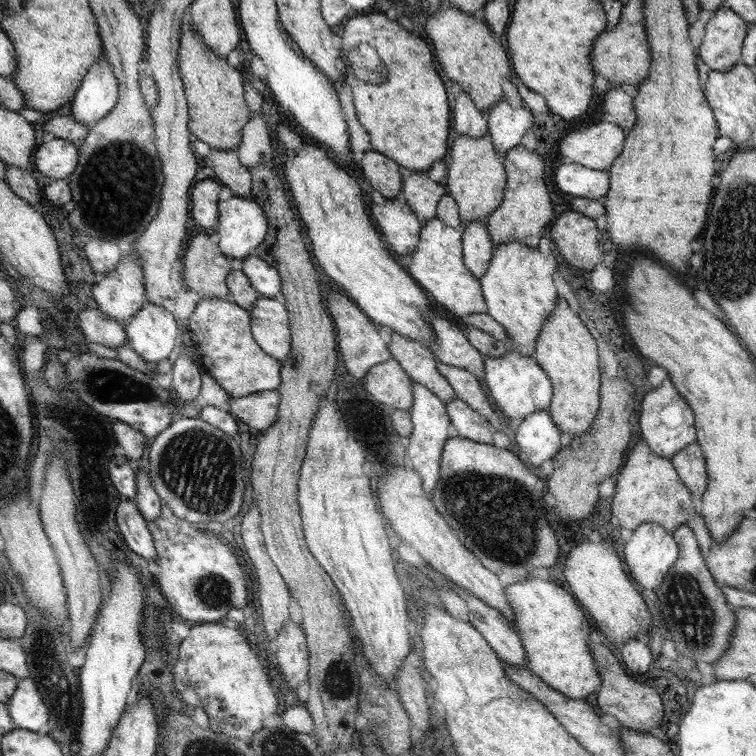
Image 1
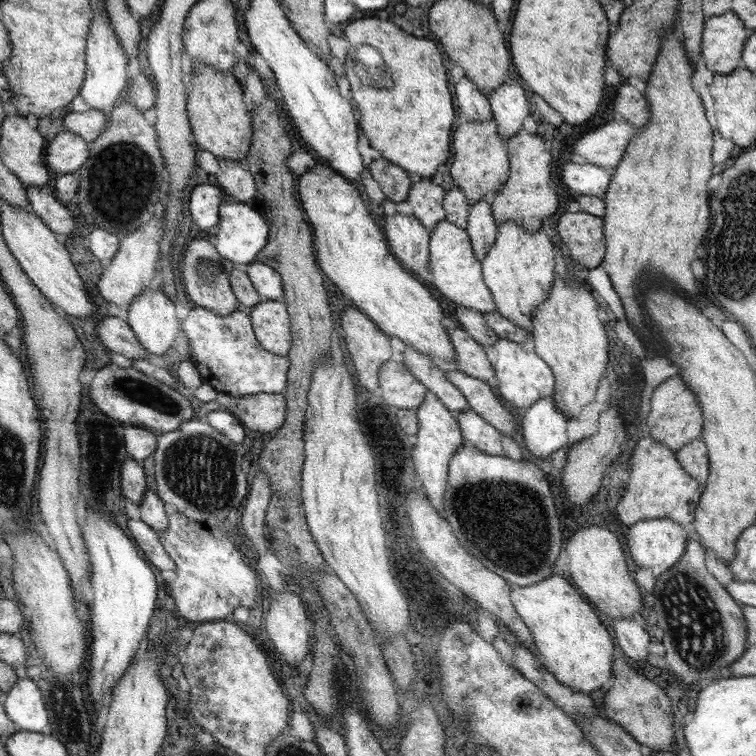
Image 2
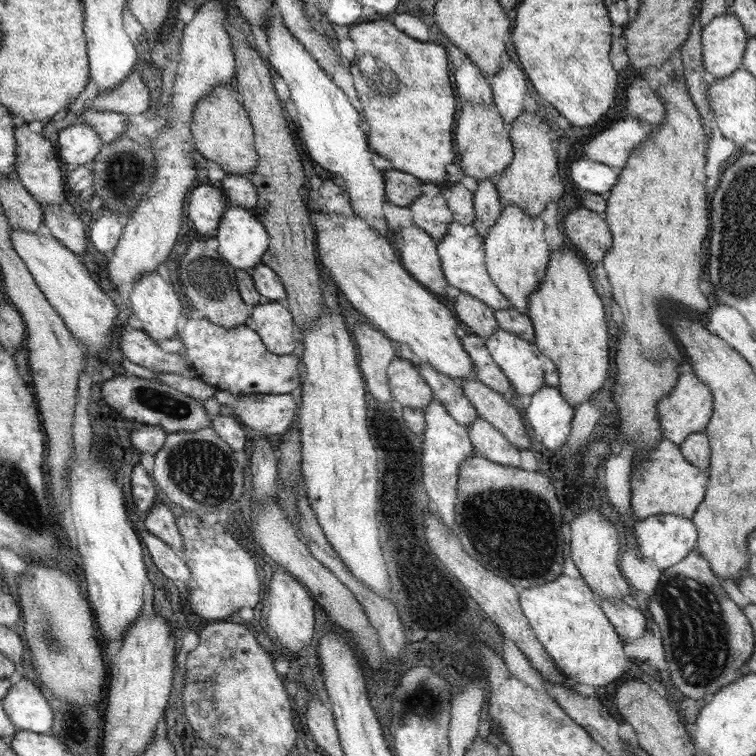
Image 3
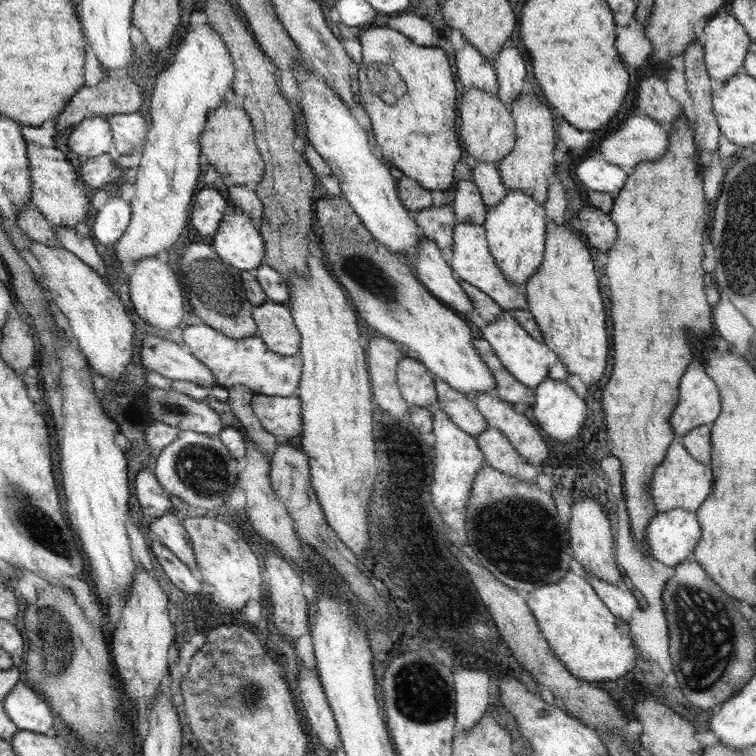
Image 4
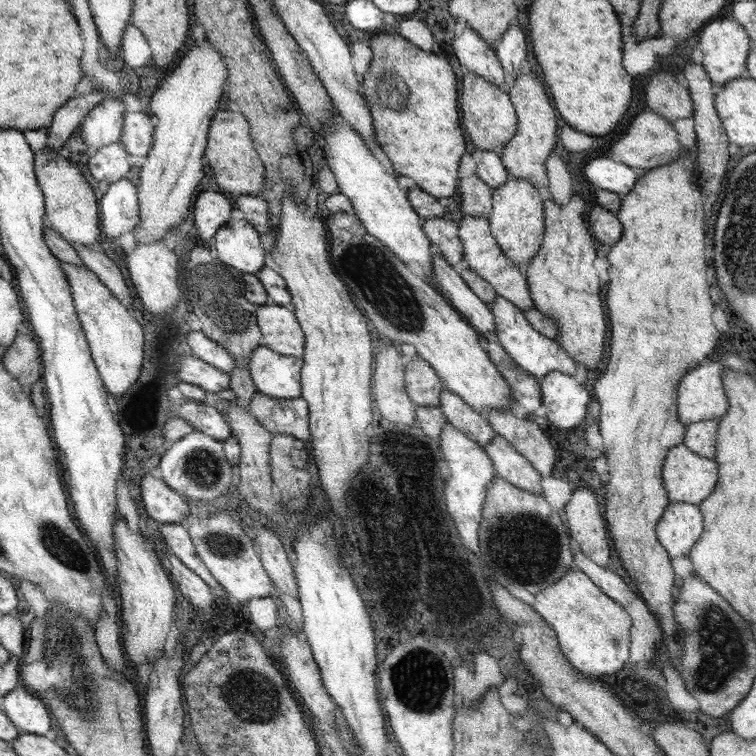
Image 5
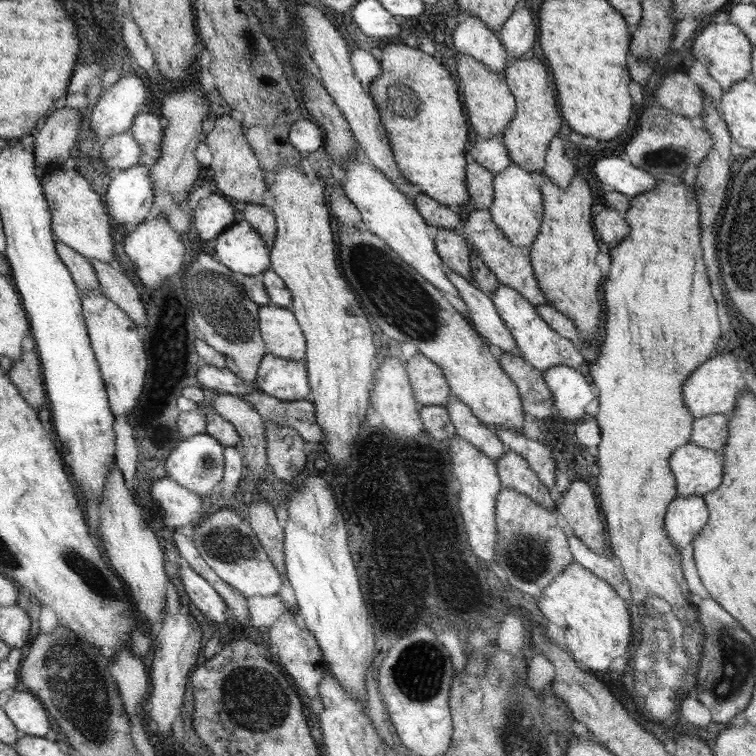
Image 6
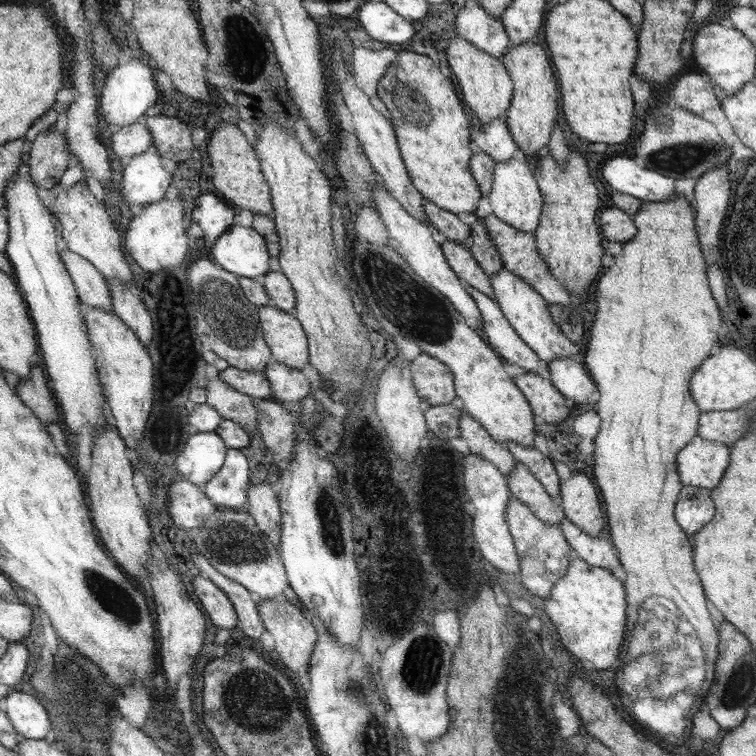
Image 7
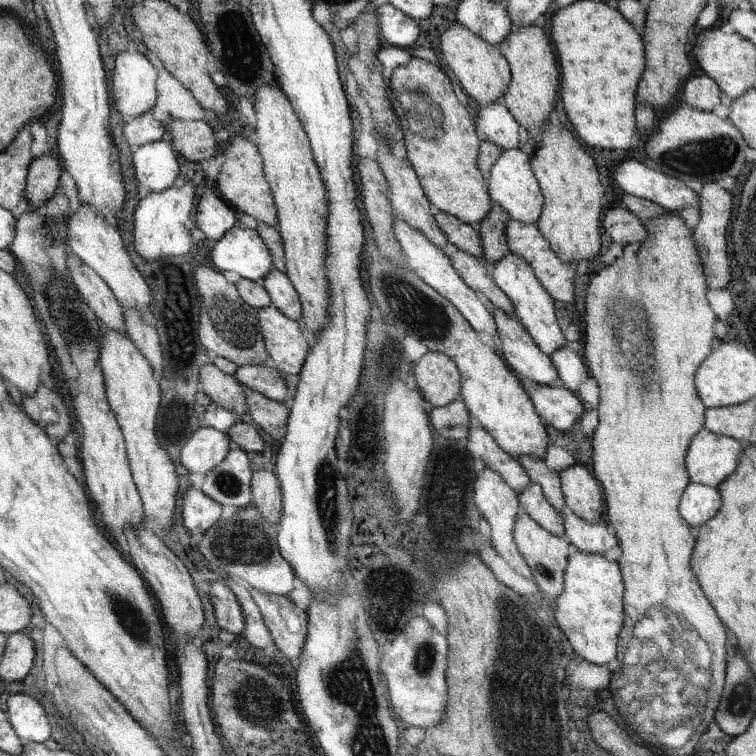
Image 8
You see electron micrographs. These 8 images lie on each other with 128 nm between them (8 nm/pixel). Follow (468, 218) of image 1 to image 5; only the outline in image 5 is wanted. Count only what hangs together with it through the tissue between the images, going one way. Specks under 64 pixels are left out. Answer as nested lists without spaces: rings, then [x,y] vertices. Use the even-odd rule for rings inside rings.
[[[474,72],[462,76],[463,82],[463,128],[472,139],[474,149],[482,151],[502,150],[514,138],[517,115],[510,100],[507,87],[496,86]]]

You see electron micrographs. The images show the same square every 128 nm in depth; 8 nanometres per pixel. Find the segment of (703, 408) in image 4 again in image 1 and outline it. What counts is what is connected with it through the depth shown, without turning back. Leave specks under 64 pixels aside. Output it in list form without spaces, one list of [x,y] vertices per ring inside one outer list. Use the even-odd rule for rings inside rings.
[[[669,378],[664,380],[658,388],[650,390],[644,396],[640,406],[642,406],[640,420],[638,420],[640,434],[657,455],[662,455],[664,458],[674,457],[680,450],[686,449],[688,445],[696,441],[696,414]]]

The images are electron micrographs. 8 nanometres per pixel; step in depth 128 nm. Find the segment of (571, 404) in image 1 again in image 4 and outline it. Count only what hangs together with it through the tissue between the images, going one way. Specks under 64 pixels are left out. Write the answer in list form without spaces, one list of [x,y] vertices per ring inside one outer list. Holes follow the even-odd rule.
[[[547,220],[546,257],[535,276],[522,289],[528,301],[527,309],[542,333],[542,341],[559,355],[571,374],[580,376],[584,386],[596,384],[604,376],[610,340],[592,254],[574,227]]]

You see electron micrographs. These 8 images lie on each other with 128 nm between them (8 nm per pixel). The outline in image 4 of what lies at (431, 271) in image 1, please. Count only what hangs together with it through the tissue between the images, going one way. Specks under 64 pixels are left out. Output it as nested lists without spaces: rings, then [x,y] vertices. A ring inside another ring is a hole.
[[[457,222],[454,228],[454,246],[452,246],[452,258],[450,258],[456,277],[461,282],[469,282],[472,286],[485,292],[503,310],[527,309],[528,301],[523,289],[511,282],[496,264],[495,256],[492,256],[490,245],[487,242],[487,229],[483,225],[470,222]]]

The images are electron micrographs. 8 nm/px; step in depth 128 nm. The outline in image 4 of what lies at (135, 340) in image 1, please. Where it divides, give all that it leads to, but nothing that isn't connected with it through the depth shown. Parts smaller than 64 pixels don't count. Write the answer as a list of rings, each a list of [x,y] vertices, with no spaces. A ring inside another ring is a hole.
[[[158,257],[142,259],[134,265],[134,273],[130,276],[130,300],[134,304],[136,314],[146,324],[172,332],[180,326],[184,314],[184,301],[186,300],[183,288],[180,288],[176,274],[168,268],[168,264],[160,262]]]

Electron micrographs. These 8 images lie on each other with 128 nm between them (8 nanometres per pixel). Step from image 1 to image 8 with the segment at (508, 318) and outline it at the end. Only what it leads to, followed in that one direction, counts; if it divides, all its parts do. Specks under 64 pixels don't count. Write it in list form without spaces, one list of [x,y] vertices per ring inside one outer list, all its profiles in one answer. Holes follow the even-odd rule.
[[[510,148],[499,156],[492,165],[487,186],[490,188],[491,198],[495,204],[499,204],[508,214],[511,220],[520,222],[537,222],[543,214],[543,205],[546,199],[543,197],[539,180],[536,179],[531,166],[531,156],[527,156],[519,148]]]

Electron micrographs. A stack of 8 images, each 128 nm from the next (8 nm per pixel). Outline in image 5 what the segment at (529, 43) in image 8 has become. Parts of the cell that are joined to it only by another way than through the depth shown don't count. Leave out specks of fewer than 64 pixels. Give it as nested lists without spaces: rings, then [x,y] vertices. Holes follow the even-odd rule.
[[[520,74],[506,85],[510,100],[517,115],[514,138],[501,150],[502,164],[509,170],[509,176],[528,181],[534,187],[548,187],[547,172],[544,170],[546,158],[552,155],[556,146],[556,108],[552,106],[544,84],[536,76]]]

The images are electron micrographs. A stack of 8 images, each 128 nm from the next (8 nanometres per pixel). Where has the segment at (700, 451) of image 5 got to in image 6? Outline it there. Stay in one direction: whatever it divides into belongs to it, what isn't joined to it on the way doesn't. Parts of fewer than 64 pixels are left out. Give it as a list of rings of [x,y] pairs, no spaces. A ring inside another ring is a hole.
[[[733,413],[712,414],[704,418],[695,418],[690,444],[702,446],[706,450],[722,450],[727,443],[728,421]]]

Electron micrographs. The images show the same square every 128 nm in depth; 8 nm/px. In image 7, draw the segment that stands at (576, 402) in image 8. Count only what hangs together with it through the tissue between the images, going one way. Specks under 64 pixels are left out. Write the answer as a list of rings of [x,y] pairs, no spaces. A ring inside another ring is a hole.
[[[526,371],[515,376],[515,382],[526,395],[527,401],[541,422],[557,424],[576,411],[574,404],[556,390],[550,379]]]

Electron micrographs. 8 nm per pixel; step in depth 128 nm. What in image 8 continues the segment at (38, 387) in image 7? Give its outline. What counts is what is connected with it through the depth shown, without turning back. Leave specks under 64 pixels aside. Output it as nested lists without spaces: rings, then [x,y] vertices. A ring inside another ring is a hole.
[[[45,384],[36,389],[34,396],[23,396],[21,405],[27,414],[52,438],[62,440],[72,432],[72,420],[62,396]]]

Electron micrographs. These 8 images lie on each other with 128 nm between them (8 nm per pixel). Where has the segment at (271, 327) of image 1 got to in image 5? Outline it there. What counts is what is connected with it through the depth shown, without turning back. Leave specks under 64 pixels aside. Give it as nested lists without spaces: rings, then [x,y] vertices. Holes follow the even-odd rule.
[[[272,303],[269,305],[259,306],[257,310],[258,324],[263,329],[265,345],[270,350],[279,352],[283,355],[302,357],[306,352],[306,334],[299,325],[299,319],[290,312],[290,308],[286,310],[284,306]]]

